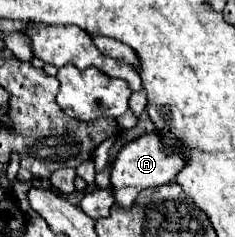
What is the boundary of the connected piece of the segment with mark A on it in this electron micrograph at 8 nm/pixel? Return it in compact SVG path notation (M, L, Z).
M149 133L141 135L139 139L127 143L115 157L113 161L113 171L111 171L111 187L115 193L115 201L121 203L123 207L131 207L139 191L147 187L161 187L165 183L175 181L177 173L185 167L187 157L183 157L175 147L165 147L163 137L159 133Z

